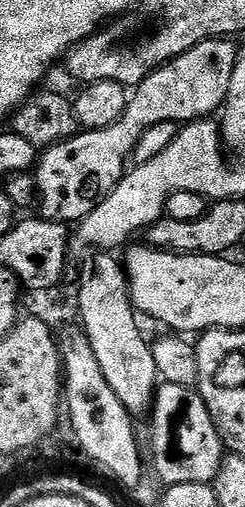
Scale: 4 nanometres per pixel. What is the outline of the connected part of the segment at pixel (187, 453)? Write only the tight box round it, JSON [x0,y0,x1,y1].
[147,383,225,487]

